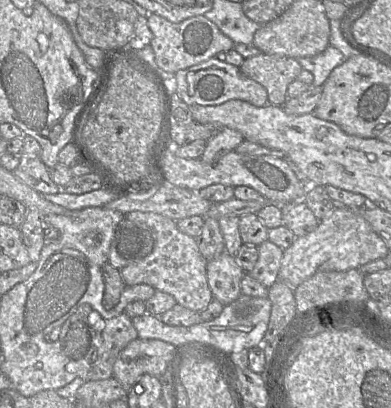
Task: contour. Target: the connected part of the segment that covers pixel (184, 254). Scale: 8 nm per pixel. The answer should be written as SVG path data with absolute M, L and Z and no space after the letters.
M132 211L125 214L125 218L136 224L144 224L155 240L149 255L120 269L125 285L148 284L158 291L172 295L178 304L190 310L204 310L213 299L213 295L207 280L207 260L200 253L195 238L181 232L174 220L161 214Z

